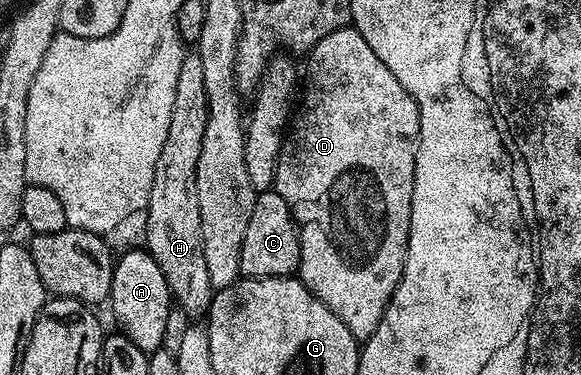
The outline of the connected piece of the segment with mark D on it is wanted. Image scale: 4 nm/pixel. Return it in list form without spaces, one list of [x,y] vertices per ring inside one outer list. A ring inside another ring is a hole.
[[[354,26],[334,30],[334,34],[326,34],[318,43],[313,44],[307,53],[308,73],[303,73],[302,80],[308,85],[304,88],[304,105],[300,108],[300,117],[295,117],[286,139],[280,146],[280,157],[276,160],[276,179],[274,191],[282,198],[286,198],[286,206],[290,206],[292,217],[296,219],[300,227],[300,266],[298,278],[311,290],[314,298],[318,298],[354,334],[357,342],[363,342],[371,338],[374,330],[378,330],[378,322],[384,317],[384,307],[390,302],[390,298],[396,293],[398,282],[404,276],[404,263],[408,257],[408,235],[410,234],[410,214],[412,213],[412,199],[414,198],[414,170],[416,169],[416,142],[420,139],[420,111],[416,100],[386,70],[386,62],[370,50],[366,38]]]

